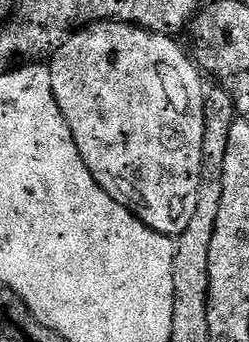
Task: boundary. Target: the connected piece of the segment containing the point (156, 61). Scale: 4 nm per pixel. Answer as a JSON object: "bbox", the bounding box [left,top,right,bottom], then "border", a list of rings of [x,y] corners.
{"bbox":[49,22,206,237],"border":[[[106,22],[92,24],[68,37],[64,45],[49,60],[52,77],[52,93],[56,97],[56,105],[60,105],[60,113],[64,113],[64,121],[68,121],[68,129],[72,129],[72,137],[76,141],[76,149],[80,149],[80,157],[84,157],[84,165],[96,177],[96,181],[104,189],[104,193],[117,196],[118,203],[124,205],[144,225],[148,225],[156,233],[177,237],[188,229],[192,221],[192,213],[196,213],[196,197],[198,186],[202,180],[202,146],[204,145],[204,101],[206,91],[202,87],[203,76],[196,66],[195,60],[182,52],[177,38],[152,33],[143,27],[133,27],[127,23]]]}

